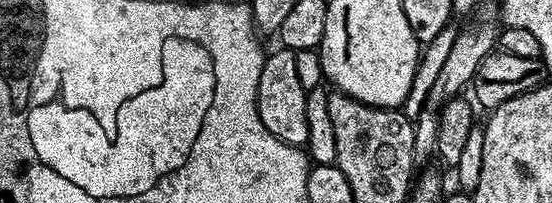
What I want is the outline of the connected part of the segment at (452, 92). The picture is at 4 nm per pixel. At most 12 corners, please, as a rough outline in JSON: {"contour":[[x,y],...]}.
{"contour":[[463,25],[417,121],[414,161],[435,157],[442,109],[473,83],[500,26]]}

